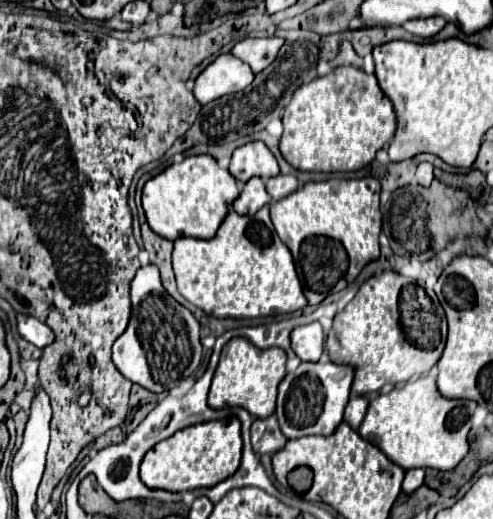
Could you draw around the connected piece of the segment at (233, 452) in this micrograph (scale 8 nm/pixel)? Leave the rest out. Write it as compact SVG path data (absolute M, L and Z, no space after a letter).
M236 416L224 420L210 420L206 424L188 426L172 434L168 440L158 442L152 450L148 450L140 464L140 480L148 488L168 492L210 488L232 476L240 466L240 458L242 458L240 420Z

